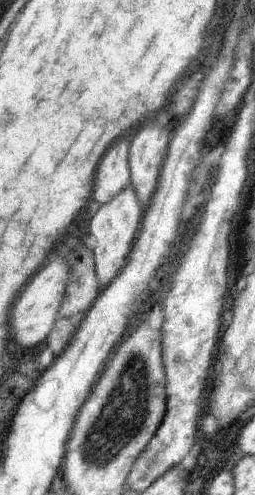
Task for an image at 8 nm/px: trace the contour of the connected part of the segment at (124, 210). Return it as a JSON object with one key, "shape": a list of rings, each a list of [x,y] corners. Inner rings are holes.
{"shape":[[[128,185],[124,190],[120,190],[110,202],[99,206],[90,218],[88,234],[93,241],[91,243],[92,260],[94,261],[94,274],[96,274],[99,289],[105,287],[125,263],[125,258],[128,256],[130,247],[137,235],[142,213],[143,210],[136,200],[136,194]]]}

